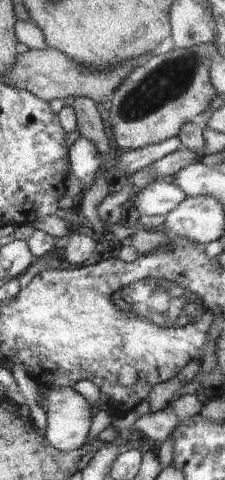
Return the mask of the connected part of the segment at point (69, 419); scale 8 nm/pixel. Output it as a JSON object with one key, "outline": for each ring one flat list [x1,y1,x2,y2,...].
{"outline":[[39,384,36,401,38,406,46,412,47,427,45,436,48,444,60,452,72,452,84,446,88,430,90,430,90,401,82,396,74,387,43,386]]}

